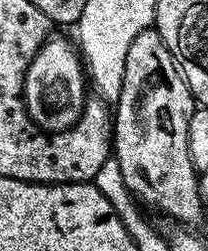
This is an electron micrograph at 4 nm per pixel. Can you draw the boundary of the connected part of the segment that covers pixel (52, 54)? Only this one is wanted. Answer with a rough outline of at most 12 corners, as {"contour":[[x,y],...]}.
{"contour":[[50,37],[25,73],[25,108],[46,132],[85,110],[87,71]]}

